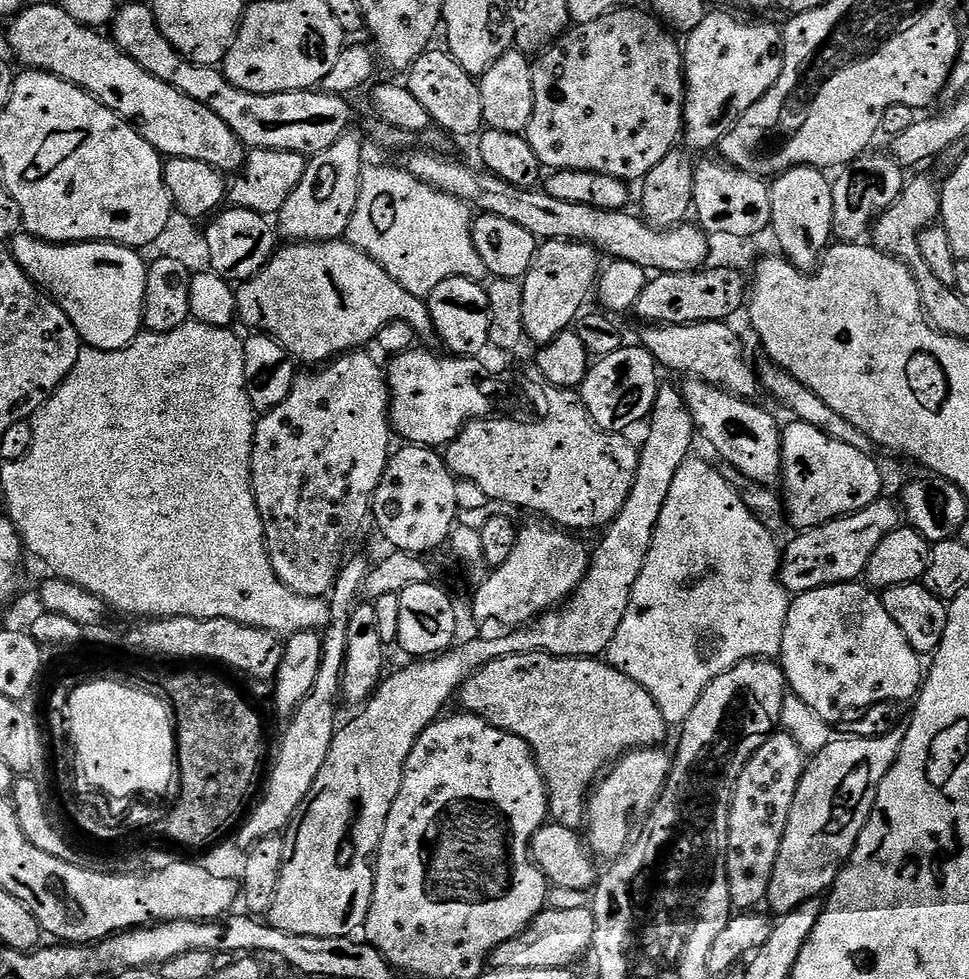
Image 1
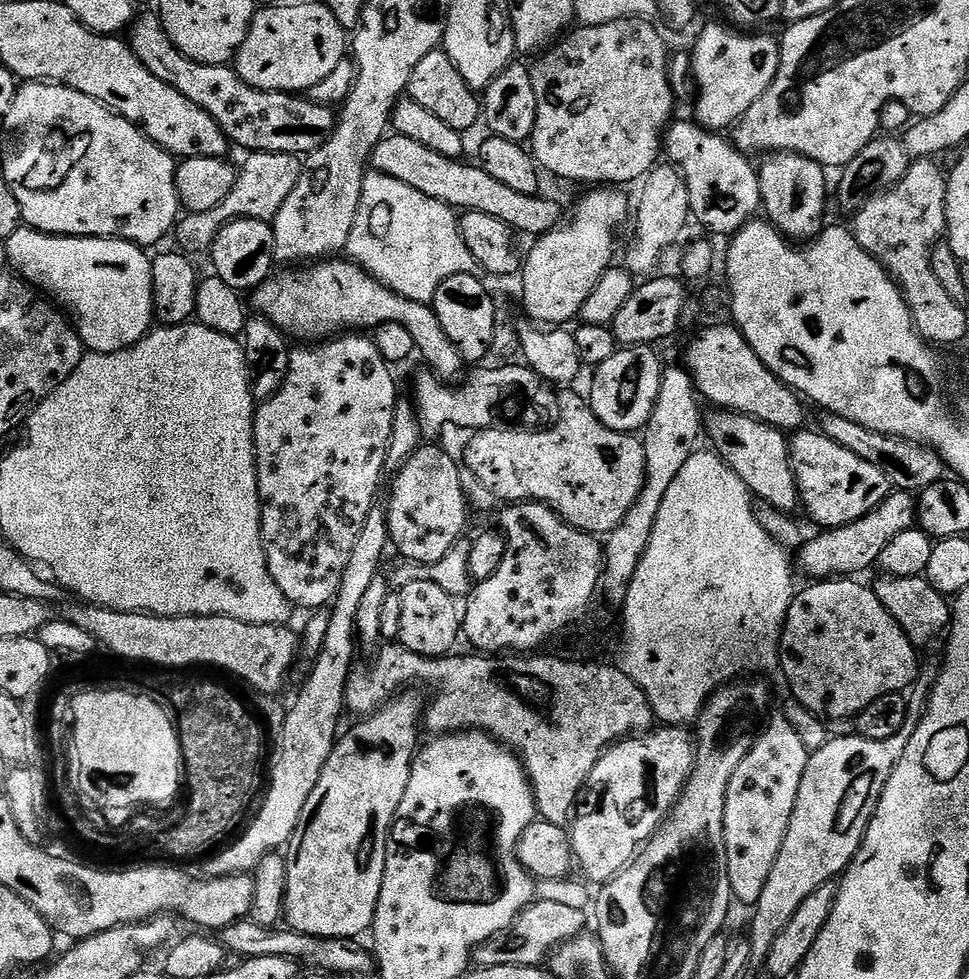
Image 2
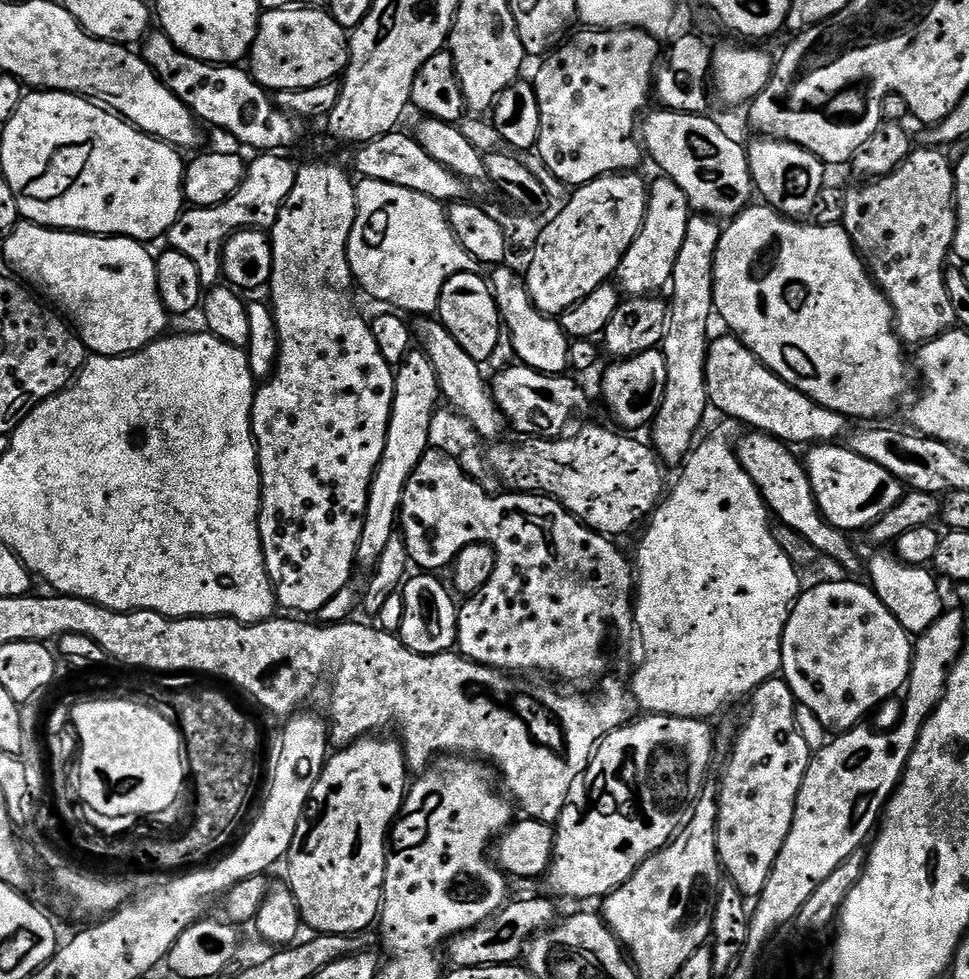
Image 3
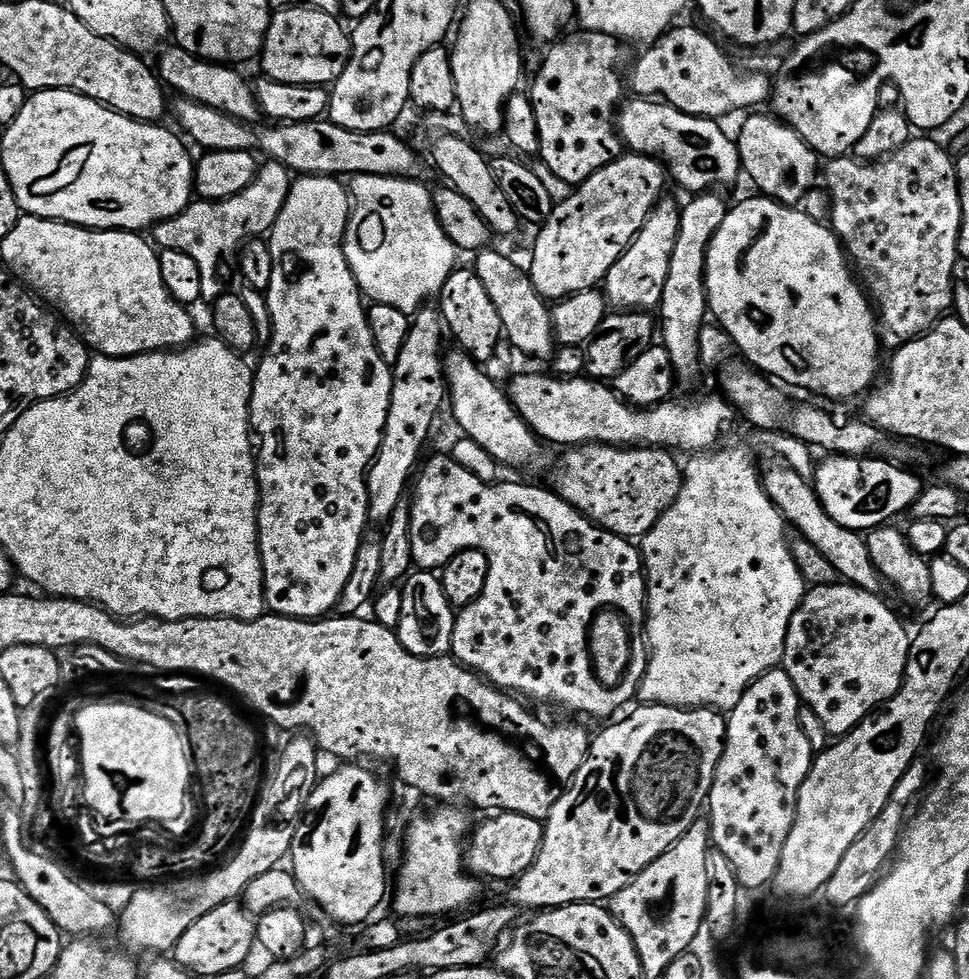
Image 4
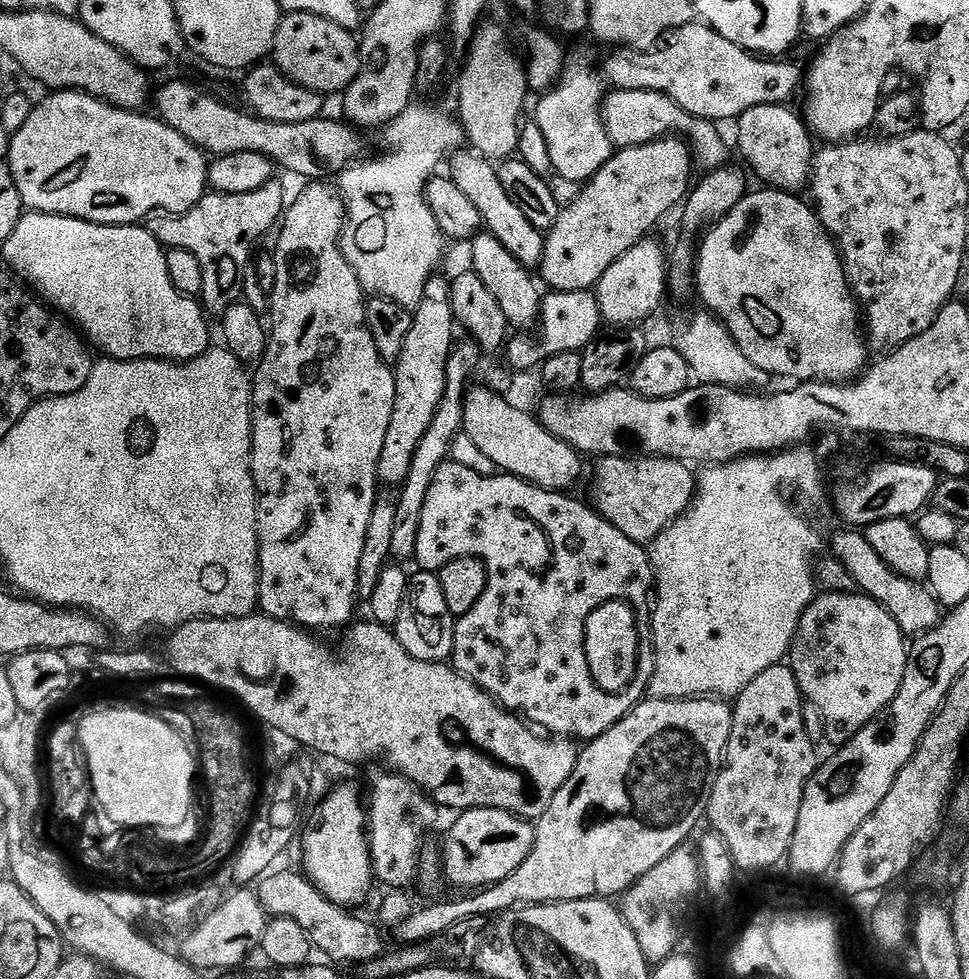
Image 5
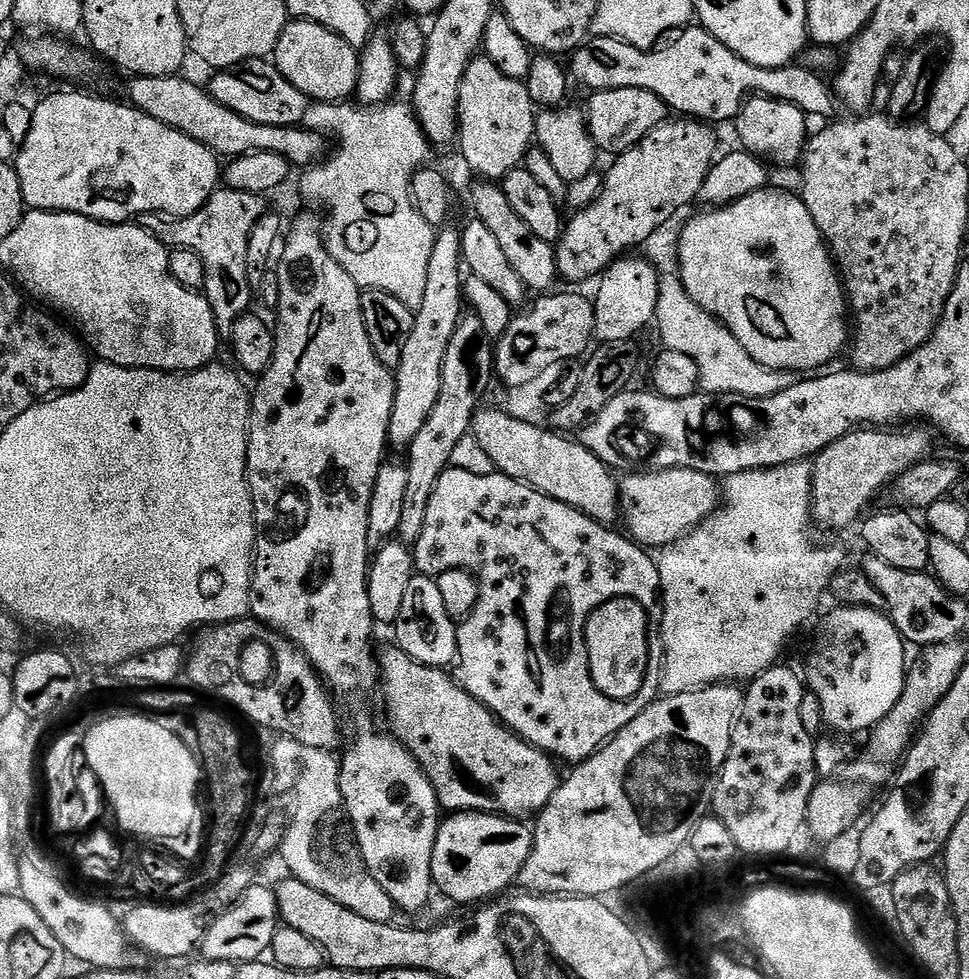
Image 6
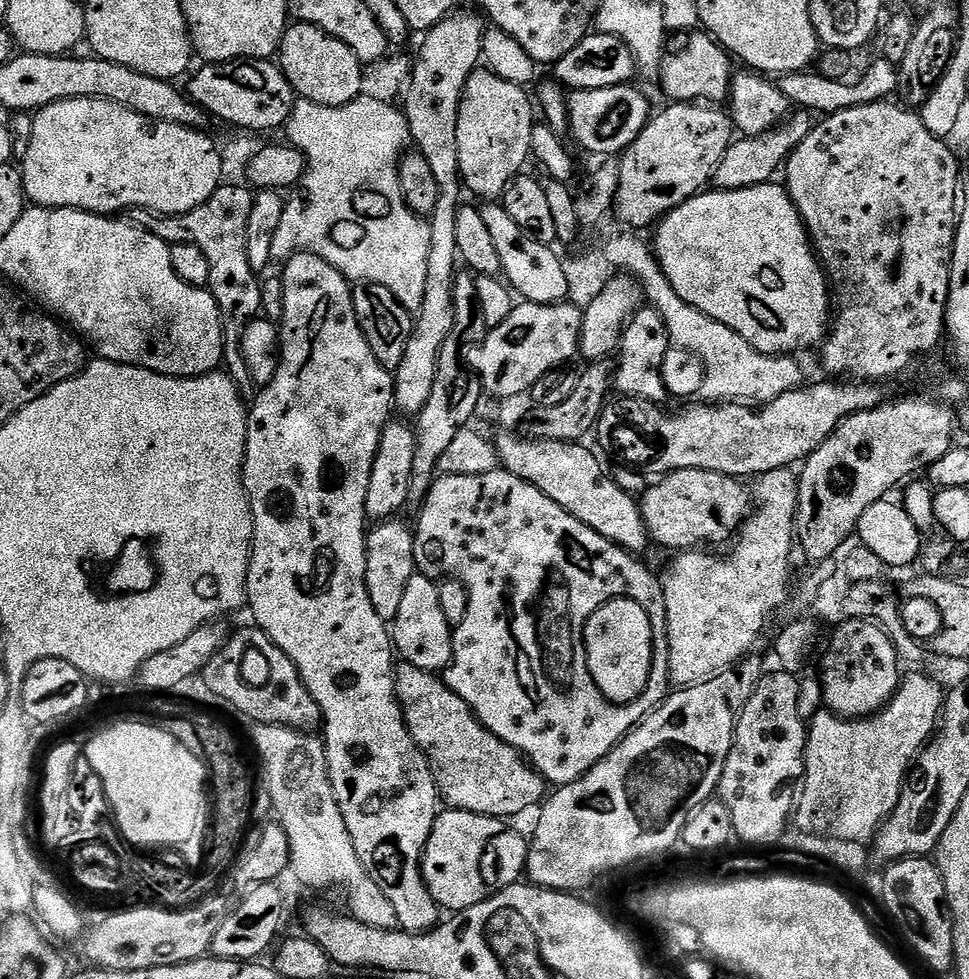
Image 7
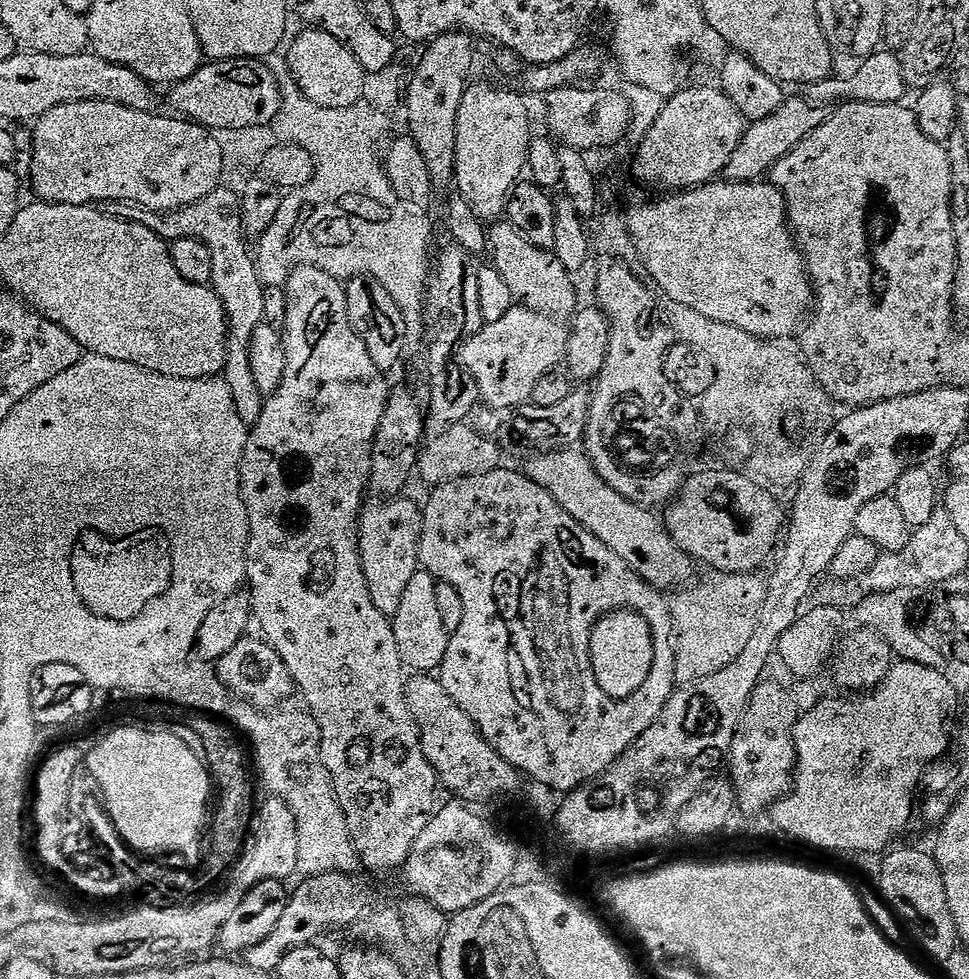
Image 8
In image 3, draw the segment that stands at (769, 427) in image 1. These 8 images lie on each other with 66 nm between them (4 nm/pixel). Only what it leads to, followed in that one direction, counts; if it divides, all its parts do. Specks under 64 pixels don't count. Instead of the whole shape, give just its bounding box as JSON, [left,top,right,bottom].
[734,430,862,574]

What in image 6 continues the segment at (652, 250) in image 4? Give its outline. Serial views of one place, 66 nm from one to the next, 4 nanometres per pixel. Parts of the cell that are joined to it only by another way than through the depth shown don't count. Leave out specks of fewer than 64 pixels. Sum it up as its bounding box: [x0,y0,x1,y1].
[594,258,660,344]

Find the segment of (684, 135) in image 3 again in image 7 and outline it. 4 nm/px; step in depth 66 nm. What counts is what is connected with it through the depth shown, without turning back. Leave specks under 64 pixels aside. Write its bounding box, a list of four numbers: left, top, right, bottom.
[567,84,650,158]

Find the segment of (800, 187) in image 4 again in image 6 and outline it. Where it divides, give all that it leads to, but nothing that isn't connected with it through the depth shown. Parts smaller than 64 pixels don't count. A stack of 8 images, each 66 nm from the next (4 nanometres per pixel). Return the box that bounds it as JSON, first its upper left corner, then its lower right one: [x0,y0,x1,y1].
[734,95,809,165]

